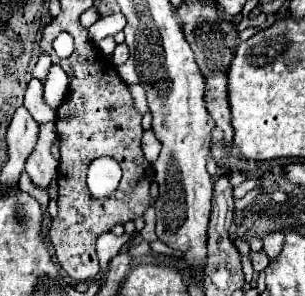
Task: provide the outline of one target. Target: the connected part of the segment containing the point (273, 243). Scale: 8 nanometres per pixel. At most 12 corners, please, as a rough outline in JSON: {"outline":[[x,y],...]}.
{"outline":[[272,231],[264,241],[270,259],[282,251],[284,233]]}

